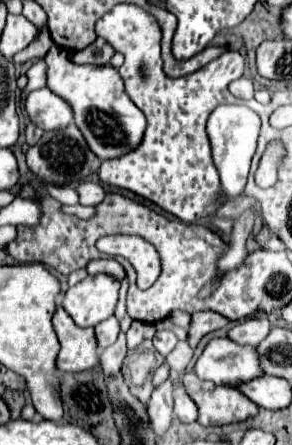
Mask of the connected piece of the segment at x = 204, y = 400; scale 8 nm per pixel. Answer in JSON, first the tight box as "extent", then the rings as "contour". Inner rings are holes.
{"extent":[183,371,259,427],"contour":[[[193,371],[183,375],[183,385],[197,403],[199,423],[205,427],[239,423],[259,413],[259,407],[237,387],[219,387],[211,381],[201,381]]]}

